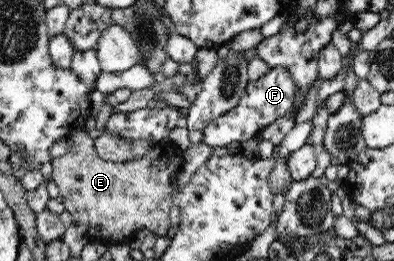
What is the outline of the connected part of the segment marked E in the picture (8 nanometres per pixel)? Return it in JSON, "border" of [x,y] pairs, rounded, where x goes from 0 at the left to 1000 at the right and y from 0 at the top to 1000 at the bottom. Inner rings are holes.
{"border":[[[213,502],[183,506],[175,529],[180,567],[160,598],[132,605],[132,674],[147,713],[147,743],[157,759],[165,801],[180,816],[188,858],[203,877],[246,881],[254,916],[282,912],[294,927],[317,927],[358,877],[386,885],[398,904],[426,897],[434,866],[431,820],[447,759],[439,713],[409,682],[398,690],[398,636],[383,598],[363,594],[355,609],[317,621],[277,621],[251,605],[236,533]]]}

